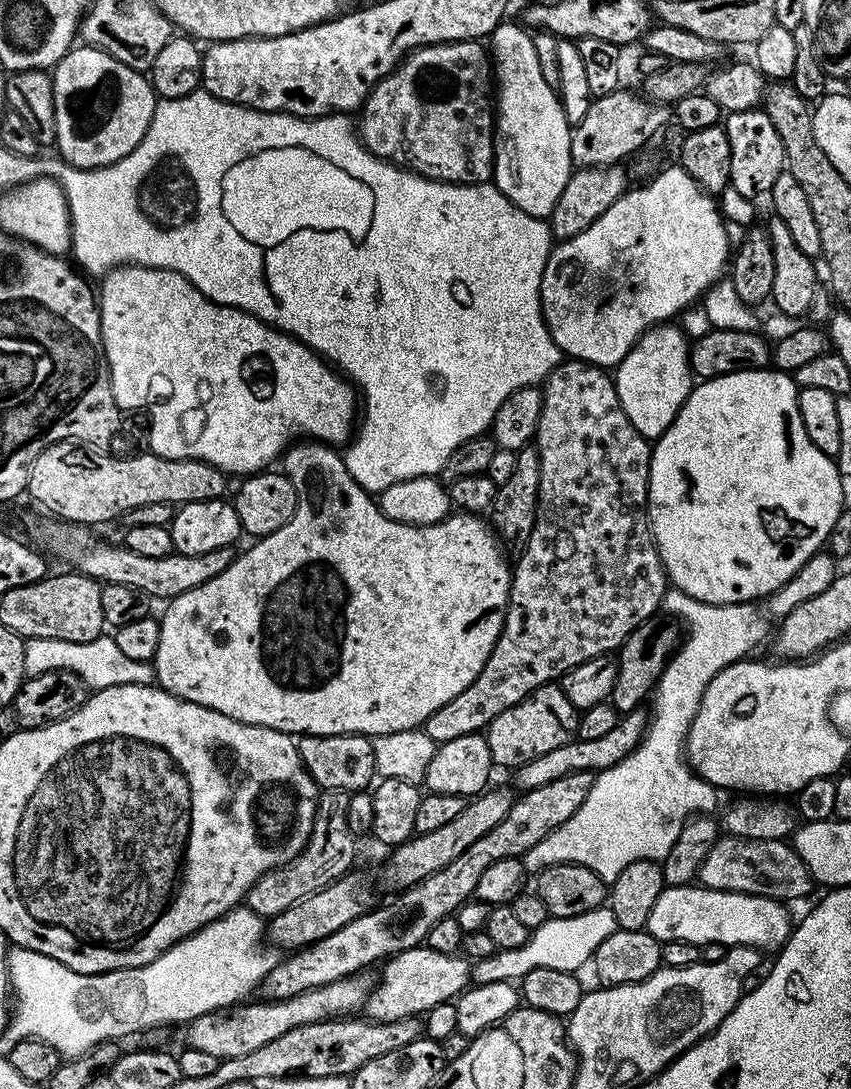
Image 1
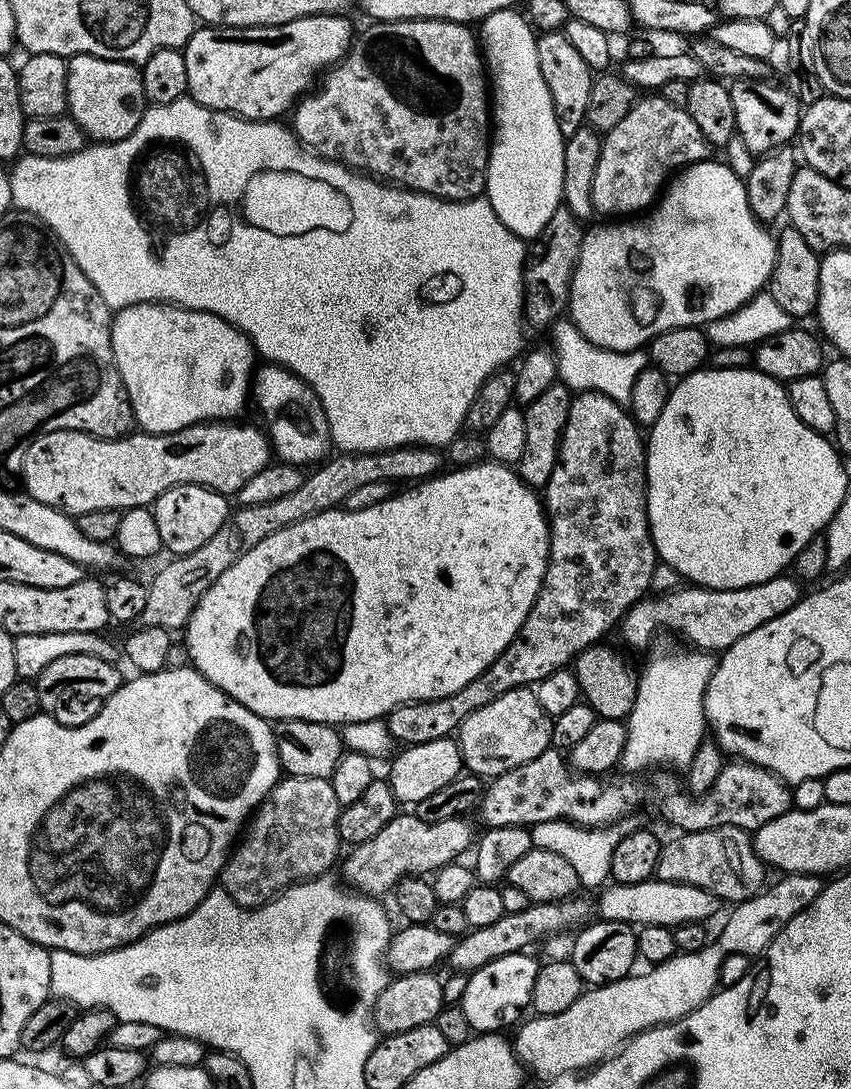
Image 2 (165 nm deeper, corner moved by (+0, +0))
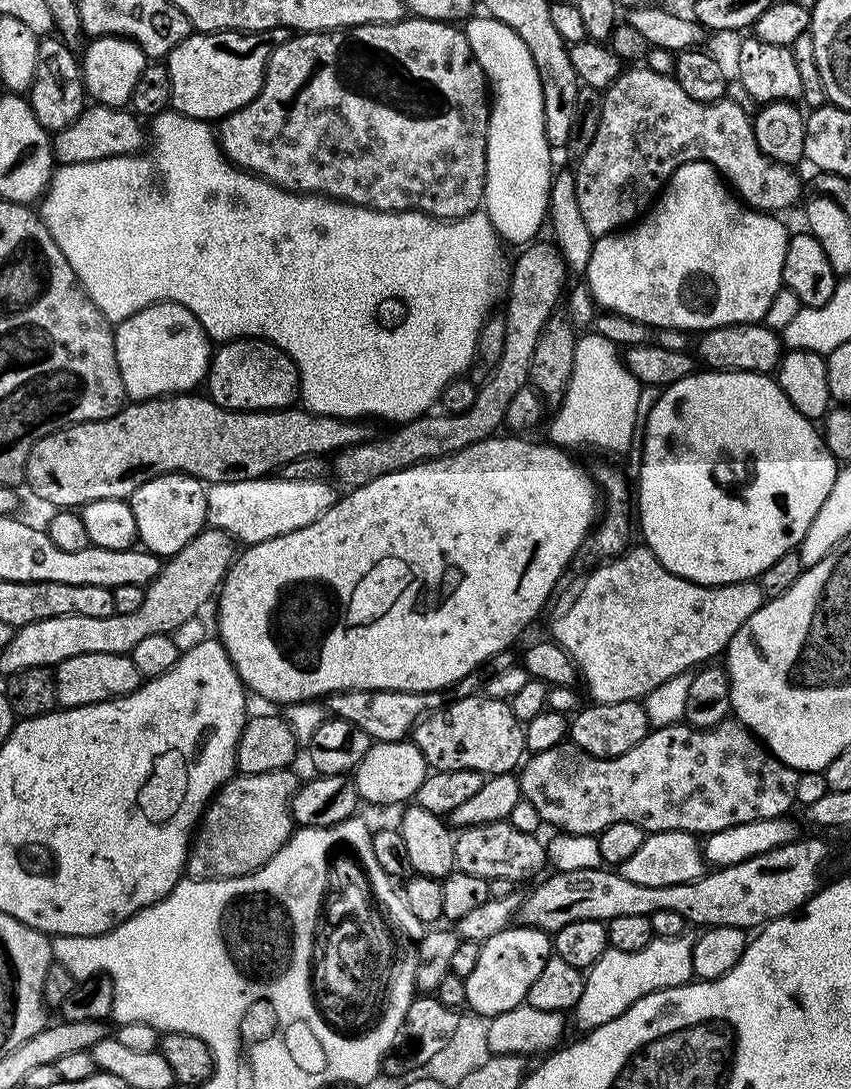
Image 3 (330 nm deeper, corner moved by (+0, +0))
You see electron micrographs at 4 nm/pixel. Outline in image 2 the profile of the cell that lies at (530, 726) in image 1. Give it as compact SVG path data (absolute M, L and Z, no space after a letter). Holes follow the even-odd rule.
M531 687L506 690L502 698L494 698L494 702L474 710L474 714L466 714L460 723L454 739L460 745L463 767L471 775L495 778L506 774L506 770L514 770L514 766L522 766L522 762L531 762L552 747L552 722L553 717L538 706Z

